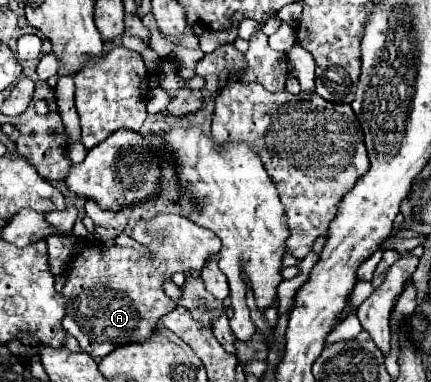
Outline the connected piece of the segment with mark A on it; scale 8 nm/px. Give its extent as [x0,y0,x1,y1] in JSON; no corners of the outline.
[63,214,221,358]

